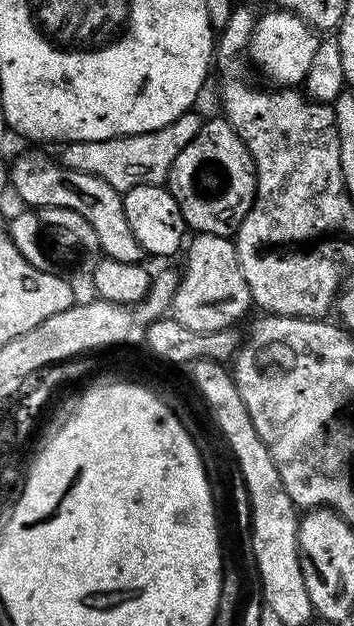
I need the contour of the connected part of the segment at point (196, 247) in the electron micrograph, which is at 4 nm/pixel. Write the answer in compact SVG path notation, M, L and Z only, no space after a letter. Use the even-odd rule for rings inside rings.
M194 233L188 239L184 254L185 267L179 270L171 317L184 328L197 333L213 333L236 327L241 322L240 318L251 310L247 280L243 280L243 268L239 268L236 245L230 239L214 234Z

